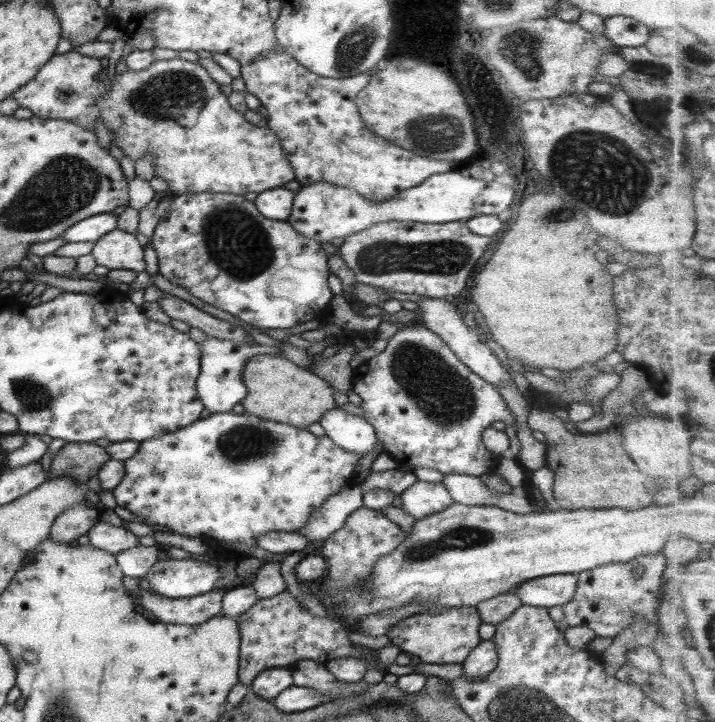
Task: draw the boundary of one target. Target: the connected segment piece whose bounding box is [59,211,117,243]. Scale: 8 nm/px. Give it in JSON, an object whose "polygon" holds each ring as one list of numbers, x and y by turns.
{"polygon":[[103,212,83,218,75,222,73,227,65,230,59,239,69,242,97,242,101,236,116,229,117,215,110,212]]}

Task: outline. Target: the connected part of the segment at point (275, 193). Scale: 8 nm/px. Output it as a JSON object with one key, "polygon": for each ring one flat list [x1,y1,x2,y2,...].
{"polygon":[[281,186,258,192,253,203,257,212,264,218,286,221,291,214,293,195,293,191]]}

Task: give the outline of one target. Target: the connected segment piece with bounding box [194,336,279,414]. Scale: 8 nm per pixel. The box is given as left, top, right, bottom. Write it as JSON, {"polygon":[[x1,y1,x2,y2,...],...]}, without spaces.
{"polygon":[[206,336,205,341,199,344,200,371,194,388,195,394,203,408,209,410,210,414,231,411,231,407,239,403,246,393,245,385,241,382,240,377,240,370,242,365,245,364,245,360,259,354,274,355,276,354,276,349,273,346,277,346,277,344,279,342,276,339,273,340,272,337,269,340,269,344,259,346]]}

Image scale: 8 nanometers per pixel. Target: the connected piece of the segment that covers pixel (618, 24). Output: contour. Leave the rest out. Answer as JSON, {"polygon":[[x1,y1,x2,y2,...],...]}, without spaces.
{"polygon":[[623,16,603,19,602,31,615,48,641,46,652,33,645,25]]}

